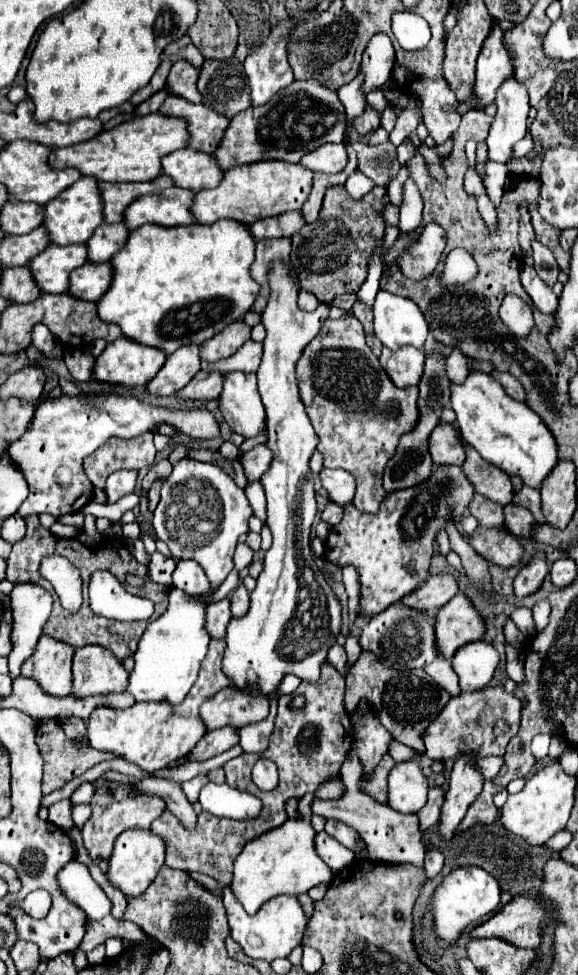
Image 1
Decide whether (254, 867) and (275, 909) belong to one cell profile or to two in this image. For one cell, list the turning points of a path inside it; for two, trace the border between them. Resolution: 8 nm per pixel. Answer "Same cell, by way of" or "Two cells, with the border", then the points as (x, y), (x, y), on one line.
Two cells, with the border (245, 910), (248, 914), (254, 915), (262, 907), (262, 904), (265, 904), (272, 898), (281, 895), (294, 895), (298, 897)

